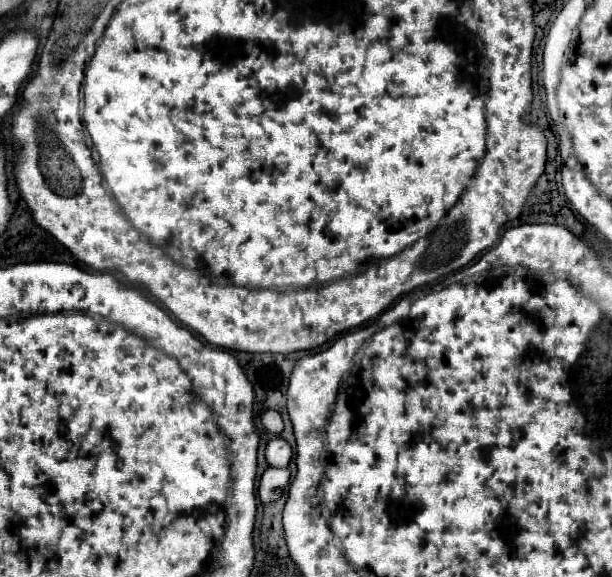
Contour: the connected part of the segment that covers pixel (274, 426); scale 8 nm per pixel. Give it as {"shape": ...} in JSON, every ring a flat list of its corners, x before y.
{"shape":[[265,410,261,414,261,424,265,426,265,430,269,430,271,434,279,434,283,430,283,420,279,416,277,410]]}

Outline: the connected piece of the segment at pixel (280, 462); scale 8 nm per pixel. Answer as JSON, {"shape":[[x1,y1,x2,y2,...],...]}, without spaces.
{"shape":[[273,438,269,440,267,448,265,448,265,458,269,462,269,466,277,466,277,468,287,468,289,462,291,462,291,456,293,456,293,450,291,446,287,444,287,440,283,438]]}

